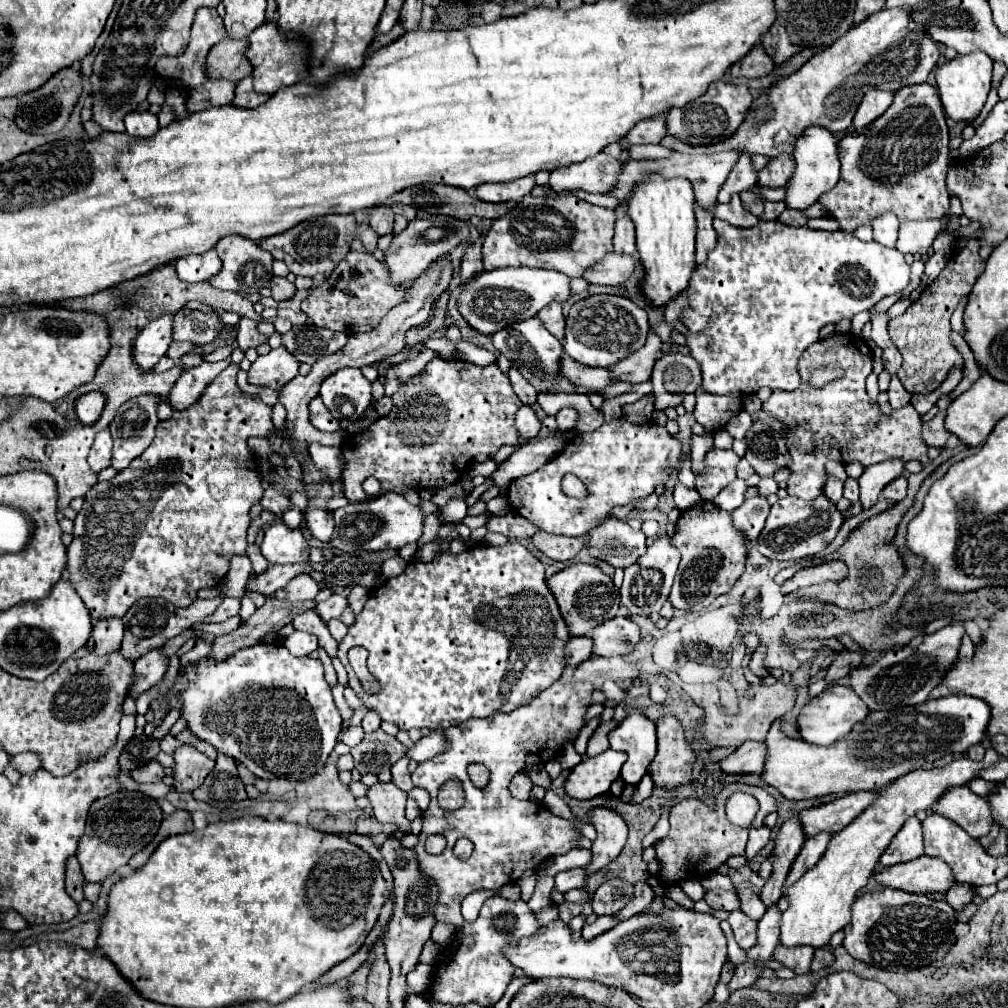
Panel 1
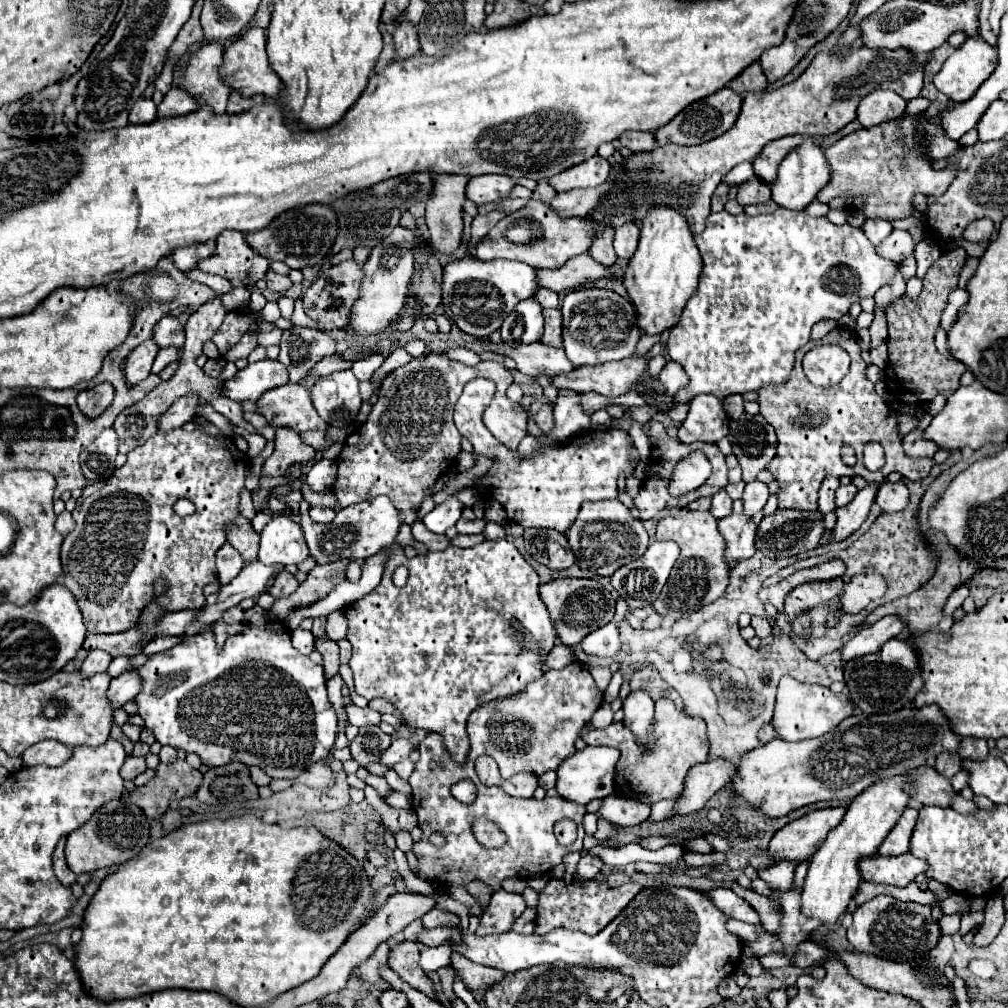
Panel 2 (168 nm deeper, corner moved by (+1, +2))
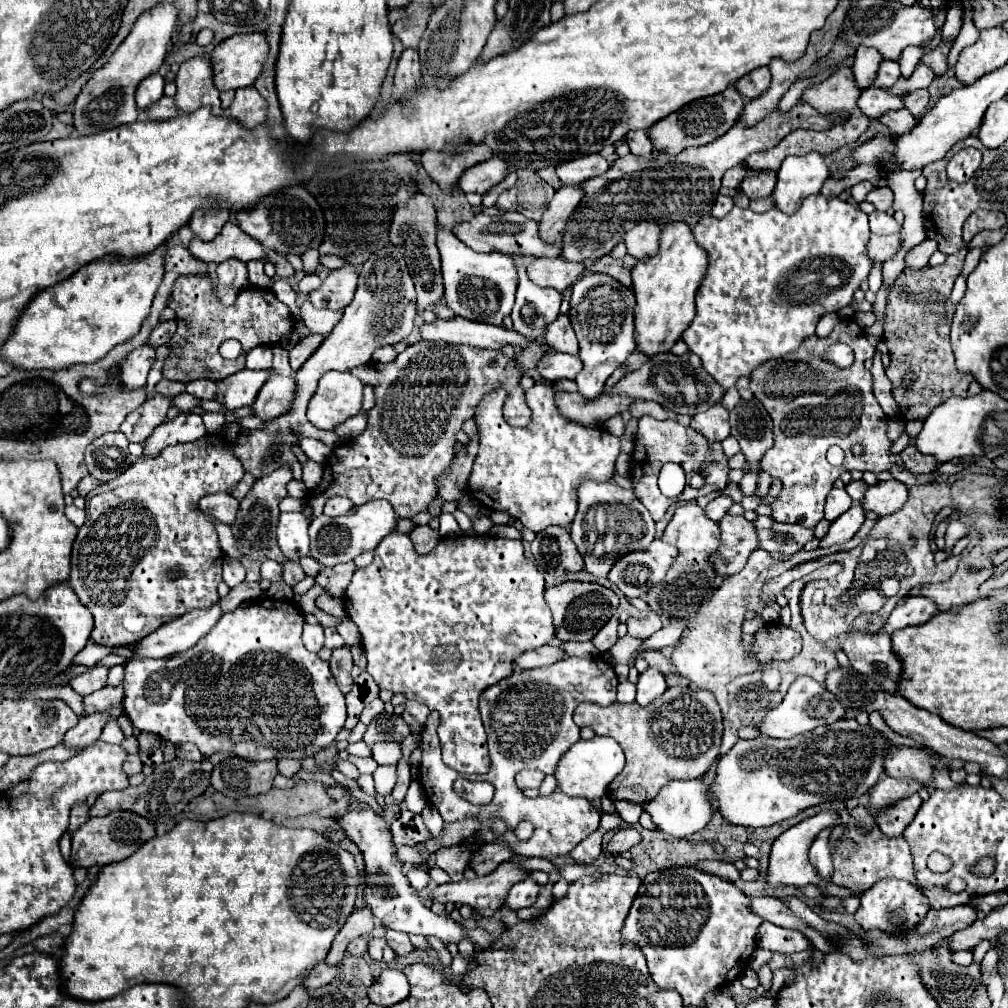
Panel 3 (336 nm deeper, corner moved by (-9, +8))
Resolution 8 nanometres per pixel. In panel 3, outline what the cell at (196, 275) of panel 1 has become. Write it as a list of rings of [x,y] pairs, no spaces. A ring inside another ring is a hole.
[[[226,208],[216,210],[216,212],[214,210],[212,212],[200,212],[198,210],[198,212],[192,214],[192,220],[190,220],[188,226],[192,228],[196,238],[200,238],[202,242],[210,242],[222,232],[228,218],[230,218],[230,212]]]

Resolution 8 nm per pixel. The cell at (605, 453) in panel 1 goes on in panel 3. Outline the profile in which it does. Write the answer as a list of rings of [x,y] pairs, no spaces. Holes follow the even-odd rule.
[[[536,382],[526,390],[526,402],[532,410],[528,428],[512,428],[502,418],[506,390],[490,388],[476,406],[478,426],[478,456],[470,474],[470,494],[492,510],[506,510],[532,532],[546,526],[568,526],[578,508],[576,488],[584,480],[608,482],[614,476],[614,464],[622,452],[622,440],[606,428],[584,428],[566,422],[554,404],[554,388],[546,382]]]

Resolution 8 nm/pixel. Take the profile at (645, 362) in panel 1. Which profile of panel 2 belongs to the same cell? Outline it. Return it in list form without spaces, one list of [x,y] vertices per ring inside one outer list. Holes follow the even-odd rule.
[[[626,358],[622,362],[606,362],[596,366],[576,366],[570,374],[550,378],[550,384],[558,390],[570,388],[580,394],[598,392],[606,396],[624,394],[646,372],[644,358]]]

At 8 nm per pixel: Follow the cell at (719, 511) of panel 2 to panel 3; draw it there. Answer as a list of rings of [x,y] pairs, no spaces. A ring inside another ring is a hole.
[[[718,496],[716,500],[712,500],[706,508],[704,508],[704,512],[706,512],[706,516],[708,518],[712,518],[712,520],[720,520],[728,510],[730,510],[730,506],[732,506],[734,502],[732,502],[732,498],[728,498],[728,496]]]

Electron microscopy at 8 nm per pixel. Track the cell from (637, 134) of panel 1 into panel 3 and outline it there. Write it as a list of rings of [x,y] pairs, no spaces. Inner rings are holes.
[[[632,130],[626,134],[626,144],[630,146],[630,152],[636,156],[650,156],[652,154],[652,142],[646,136],[646,130]]]

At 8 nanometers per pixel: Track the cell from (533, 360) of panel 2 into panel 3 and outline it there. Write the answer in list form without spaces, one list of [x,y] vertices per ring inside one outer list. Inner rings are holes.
[[[454,316],[450,320],[436,320],[432,324],[420,326],[424,340],[442,340],[448,344],[466,344],[472,348],[486,348],[486,350],[500,350],[504,346],[514,348],[528,348],[532,346],[532,340],[520,336],[514,330],[506,330],[504,326],[464,320],[460,316]]]

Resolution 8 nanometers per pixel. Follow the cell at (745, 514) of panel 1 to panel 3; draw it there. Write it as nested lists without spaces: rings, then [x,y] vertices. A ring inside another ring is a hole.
[[[724,516],[720,520],[722,546],[718,548],[718,556],[710,562],[714,564],[718,576],[732,576],[740,572],[750,554],[758,548],[756,528],[744,516]]]

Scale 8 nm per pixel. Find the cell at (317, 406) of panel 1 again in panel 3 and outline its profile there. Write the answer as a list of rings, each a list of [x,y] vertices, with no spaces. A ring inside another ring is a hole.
[[[272,374],[268,378],[268,384],[260,388],[256,404],[252,404],[252,408],[256,410],[256,416],[260,416],[262,420],[274,420],[288,414],[294,400],[296,400],[296,380],[290,376]]]

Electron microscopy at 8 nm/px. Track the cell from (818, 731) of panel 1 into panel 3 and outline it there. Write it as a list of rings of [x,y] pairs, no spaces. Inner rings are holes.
[[[798,676],[788,688],[784,700],[766,712],[766,718],[762,720],[760,730],[762,734],[772,738],[792,738],[796,734],[810,732],[816,726],[838,722],[844,718],[844,714],[846,714],[846,708],[840,704],[840,700],[836,700],[836,696],[832,696],[832,692],[824,688],[824,684],[812,680],[810,676]]]

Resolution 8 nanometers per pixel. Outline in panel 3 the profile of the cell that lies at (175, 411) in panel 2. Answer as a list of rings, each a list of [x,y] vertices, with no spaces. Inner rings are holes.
[[[180,412],[176,418],[166,418],[160,428],[154,428],[152,436],[146,440],[144,452],[154,456],[162,448],[170,444],[182,444],[182,442],[194,442],[200,436],[204,436],[204,424],[202,416],[196,412]]]

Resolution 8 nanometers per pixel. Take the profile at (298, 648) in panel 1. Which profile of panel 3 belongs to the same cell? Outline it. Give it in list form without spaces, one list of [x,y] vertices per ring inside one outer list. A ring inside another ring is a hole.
[[[304,624],[304,644],[310,652],[318,652],[322,646],[324,646],[324,632],[322,632],[322,626],[310,626],[310,624]]]

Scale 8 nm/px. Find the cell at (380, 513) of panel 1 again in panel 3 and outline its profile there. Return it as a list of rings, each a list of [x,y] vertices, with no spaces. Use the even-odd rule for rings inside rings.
[[[372,500],[364,506],[354,506],[344,516],[316,516],[310,522],[310,554],[316,558],[322,566],[334,566],[340,562],[352,562],[358,554],[374,550],[384,536],[394,532],[396,528],[396,512],[392,504],[386,500]]]

